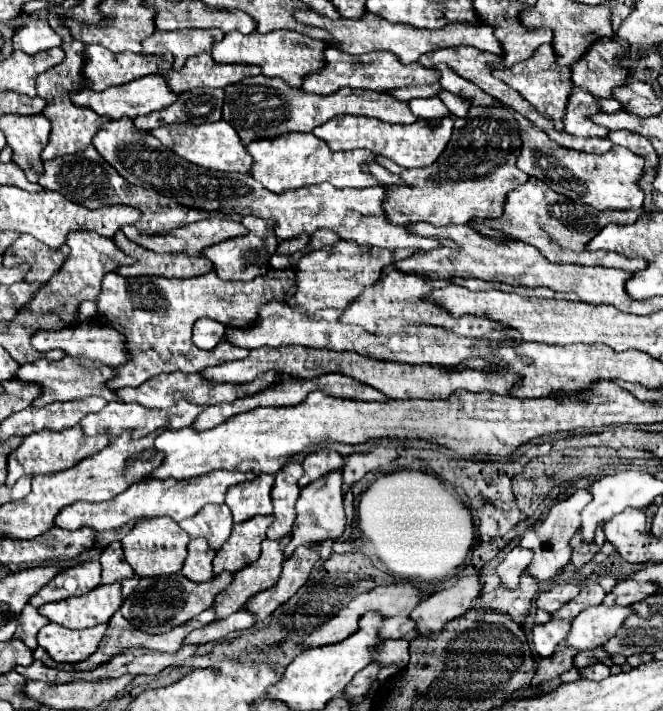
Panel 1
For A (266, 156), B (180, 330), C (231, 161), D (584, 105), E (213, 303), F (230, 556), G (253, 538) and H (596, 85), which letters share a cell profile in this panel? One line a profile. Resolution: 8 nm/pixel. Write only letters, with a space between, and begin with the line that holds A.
A
B E
C
D
F G
H

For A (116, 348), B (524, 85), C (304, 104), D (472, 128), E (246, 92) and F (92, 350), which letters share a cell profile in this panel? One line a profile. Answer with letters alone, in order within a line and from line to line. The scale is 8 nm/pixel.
A F
B
C E
D

